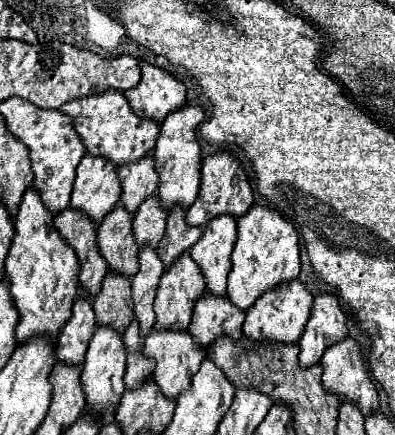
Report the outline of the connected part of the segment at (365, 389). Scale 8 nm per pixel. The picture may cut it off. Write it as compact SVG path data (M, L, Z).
M351 337L339 341L337 345L331 345L331 349L325 351L325 355L321 357L321 367L323 367L323 385L327 387L327 393L335 393L335 397L339 397L341 403L351 401L359 407L359 411L363 413L363 417L369 417L371 413L377 411L379 399L377 399L377 391L375 385L369 377L365 359L361 355L359 343Z

